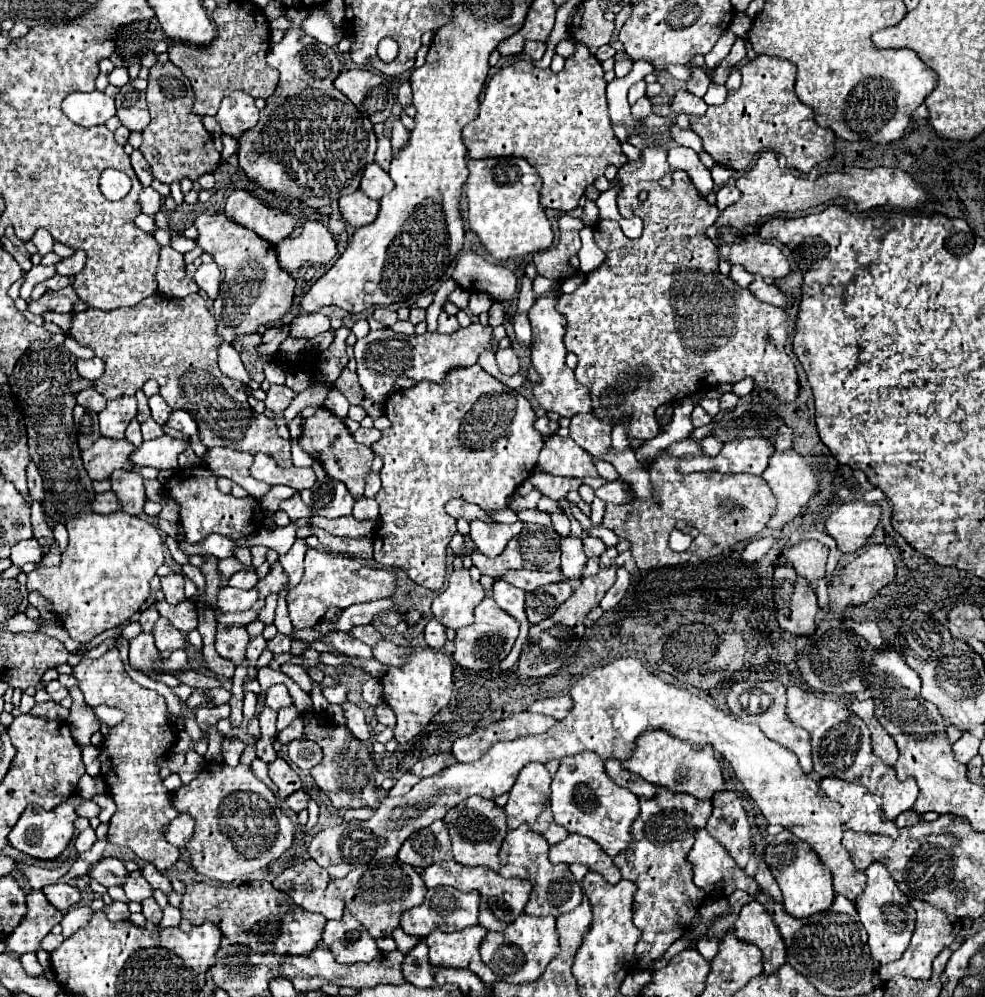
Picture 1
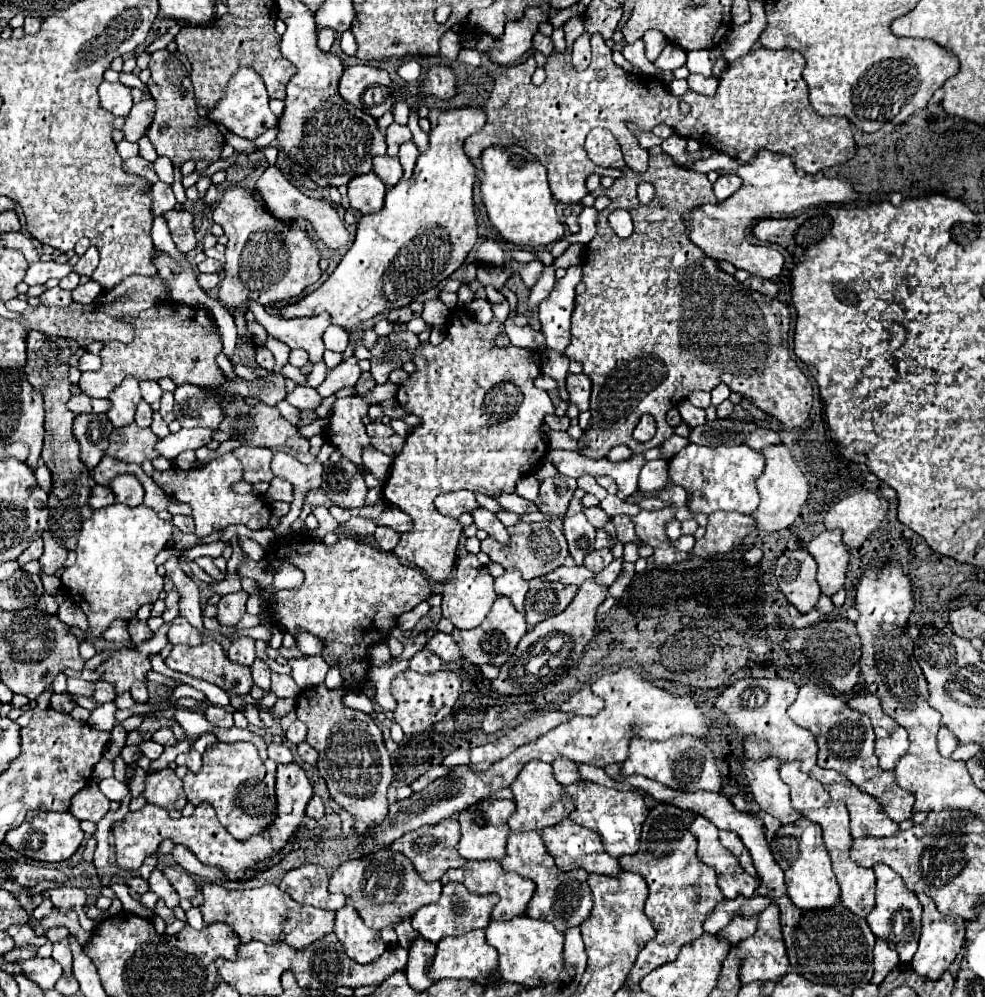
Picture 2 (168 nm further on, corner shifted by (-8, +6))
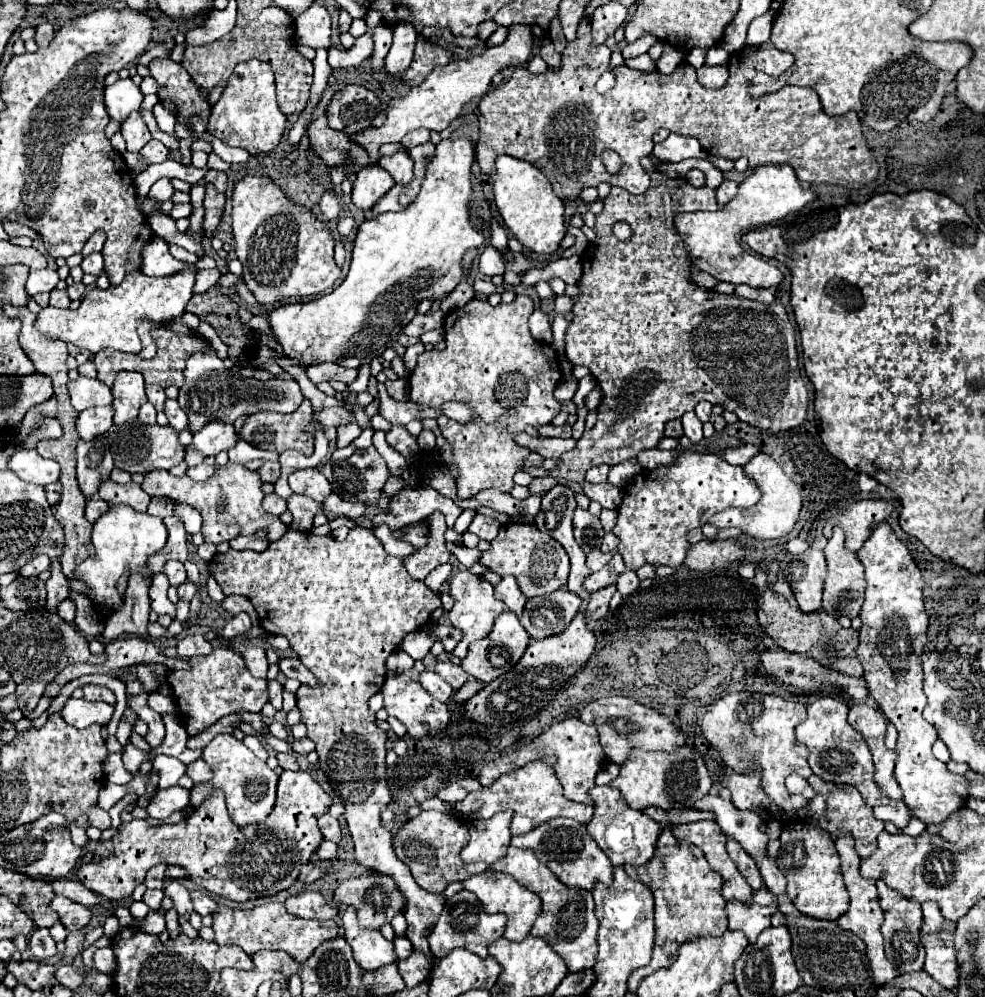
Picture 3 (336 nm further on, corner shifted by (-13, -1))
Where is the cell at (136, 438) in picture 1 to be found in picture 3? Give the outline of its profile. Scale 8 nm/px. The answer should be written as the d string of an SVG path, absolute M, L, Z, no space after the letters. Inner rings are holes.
M146 401L146 403L140 407L138 419L140 419L144 425L154 425L154 423L156 423L156 409Z

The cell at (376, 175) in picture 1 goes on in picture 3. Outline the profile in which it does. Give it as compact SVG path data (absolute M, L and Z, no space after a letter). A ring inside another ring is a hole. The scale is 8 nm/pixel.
M400 151L400 153L394 153L390 157L380 157L378 165L390 173L390 177L396 181L396 183L410 183L412 181L412 159L406 151Z

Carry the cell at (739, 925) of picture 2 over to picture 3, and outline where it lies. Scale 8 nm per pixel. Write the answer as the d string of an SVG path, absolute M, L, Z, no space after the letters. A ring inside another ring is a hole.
M760 889L754 893L752 903L738 903L738 901L730 901L726 905L726 913L728 913L728 929L730 931L744 931L744 935L748 937L750 943L756 941L756 937L770 927L770 915L776 911L778 903L776 897L768 891L768 889Z

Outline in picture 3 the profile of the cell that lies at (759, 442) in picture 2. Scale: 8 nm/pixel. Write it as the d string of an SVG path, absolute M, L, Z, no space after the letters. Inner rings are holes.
M740 445L736 449L730 447L726 453L722 453L722 457L732 465L746 465L758 453L760 453L758 445Z

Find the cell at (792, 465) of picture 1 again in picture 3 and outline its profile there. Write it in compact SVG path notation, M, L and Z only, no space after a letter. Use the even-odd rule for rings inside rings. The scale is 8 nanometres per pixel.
M758 453L756 457L752 457L744 465L744 469L746 469L746 475L754 477L758 487L762 489L762 499L758 501L758 505L754 505L750 509L724 509L724 511L716 513L714 517L710 517L708 523L716 525L718 529L738 527L738 529L742 529L742 533L746 533L758 541L788 535L794 529L800 509L802 509L800 487L782 471L782 467L770 455L764 455L764 453Z

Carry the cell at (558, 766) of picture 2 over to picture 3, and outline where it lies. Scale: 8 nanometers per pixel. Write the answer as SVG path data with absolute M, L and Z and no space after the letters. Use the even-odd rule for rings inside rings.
M576 717L554 723L550 729L546 729L544 733L540 733L538 737L534 737L530 743L522 745L520 749L508 751L506 755L502 755L502 757L486 763L482 767L482 771L480 771L480 775L478 775L478 781L480 781L480 785L490 785L502 773L510 773L510 771L520 769L522 765L526 765L530 761L542 759L544 753L550 753L550 755L558 757L554 769L556 769L558 781L560 781L566 797L572 799L572 801L578 801L578 803L590 803L592 805L588 789L594 787L594 777L600 771L600 765L604 761L604 751L602 751L600 743L598 743L598 731L594 729L594 725L586 725L580 719L576 719Z

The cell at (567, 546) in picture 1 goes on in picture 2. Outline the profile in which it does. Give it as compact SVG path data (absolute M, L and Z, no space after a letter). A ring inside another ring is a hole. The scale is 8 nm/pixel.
M583 512L565 518L563 534L569 542L569 554L573 556L575 564L583 564L583 558L595 550L595 528L589 524Z

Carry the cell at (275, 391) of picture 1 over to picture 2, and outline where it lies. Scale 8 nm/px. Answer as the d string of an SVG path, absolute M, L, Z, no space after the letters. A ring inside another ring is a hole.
M297 386L289 396L287 402L299 410L317 410L317 406L321 406L321 396L317 394L317 390L307 388L307 386Z

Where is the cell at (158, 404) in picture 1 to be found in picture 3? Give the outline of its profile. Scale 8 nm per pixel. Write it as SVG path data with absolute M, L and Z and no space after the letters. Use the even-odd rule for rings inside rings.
M166 399L166 409L164 409L164 413L166 413L166 417L168 417L168 421L170 421L170 427L172 427L174 431L182 431L182 429L186 429L186 425L188 425L188 417L186 417L186 413L180 409L178 401Z

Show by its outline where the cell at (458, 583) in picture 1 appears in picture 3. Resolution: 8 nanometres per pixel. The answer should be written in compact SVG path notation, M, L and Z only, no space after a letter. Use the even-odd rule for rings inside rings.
M464 569L464 571L458 571L458 573L452 575L452 579L450 579L450 595L454 597L454 607L448 613L450 623L452 623L452 627L456 627L456 629L460 629L464 633L462 641L454 649L454 655L462 659L472 641L478 641L478 639L482 639L482 637L486 637L490 633L494 619L498 617L498 613L502 613L506 609L506 605L502 605L502 601L498 601L494 597L492 583L488 583L482 575L474 575L470 569Z

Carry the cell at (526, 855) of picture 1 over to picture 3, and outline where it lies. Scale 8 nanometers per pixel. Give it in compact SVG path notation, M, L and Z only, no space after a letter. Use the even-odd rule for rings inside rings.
M510 847L508 855L502 857L502 861L496 861L494 865L490 865L490 869L510 873L520 885L524 885L540 895L542 913L536 919L530 933L538 935L546 943L550 943L554 947L554 951L566 961L570 973L592 969L594 959L596 959L598 919L594 915L594 899L592 899L590 891L580 889L580 887L566 887L562 881L558 881L558 877L546 865L542 865L534 857L534 851L530 851L530 849Z

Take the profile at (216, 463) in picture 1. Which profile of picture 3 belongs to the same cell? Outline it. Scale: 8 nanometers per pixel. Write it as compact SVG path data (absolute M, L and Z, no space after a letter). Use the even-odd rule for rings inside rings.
M264 461L264 465L258 469L258 475L262 481L276 483L280 477L280 463L278 461Z

